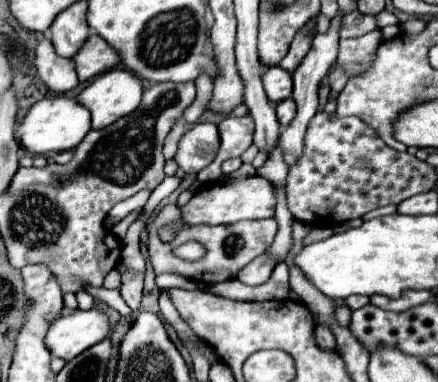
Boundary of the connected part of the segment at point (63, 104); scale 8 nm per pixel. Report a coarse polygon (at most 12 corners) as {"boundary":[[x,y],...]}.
{"boundary":[[42,99],[16,127],[24,153],[74,149],[90,131],[76,99]]}

